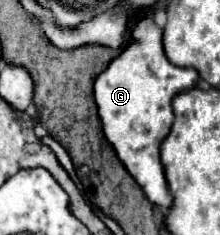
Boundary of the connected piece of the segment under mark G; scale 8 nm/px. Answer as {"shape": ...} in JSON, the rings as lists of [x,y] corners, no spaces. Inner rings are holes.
{"shape":[[[140,17],[134,21],[130,43],[94,81],[96,105],[106,139],[112,143],[118,159],[142,187],[150,203],[162,207],[164,211],[172,209],[174,197],[168,189],[160,161],[160,143],[168,137],[174,123],[172,97],[194,87],[196,81],[198,71],[176,67],[168,61],[162,49],[162,29],[152,17]]]}

